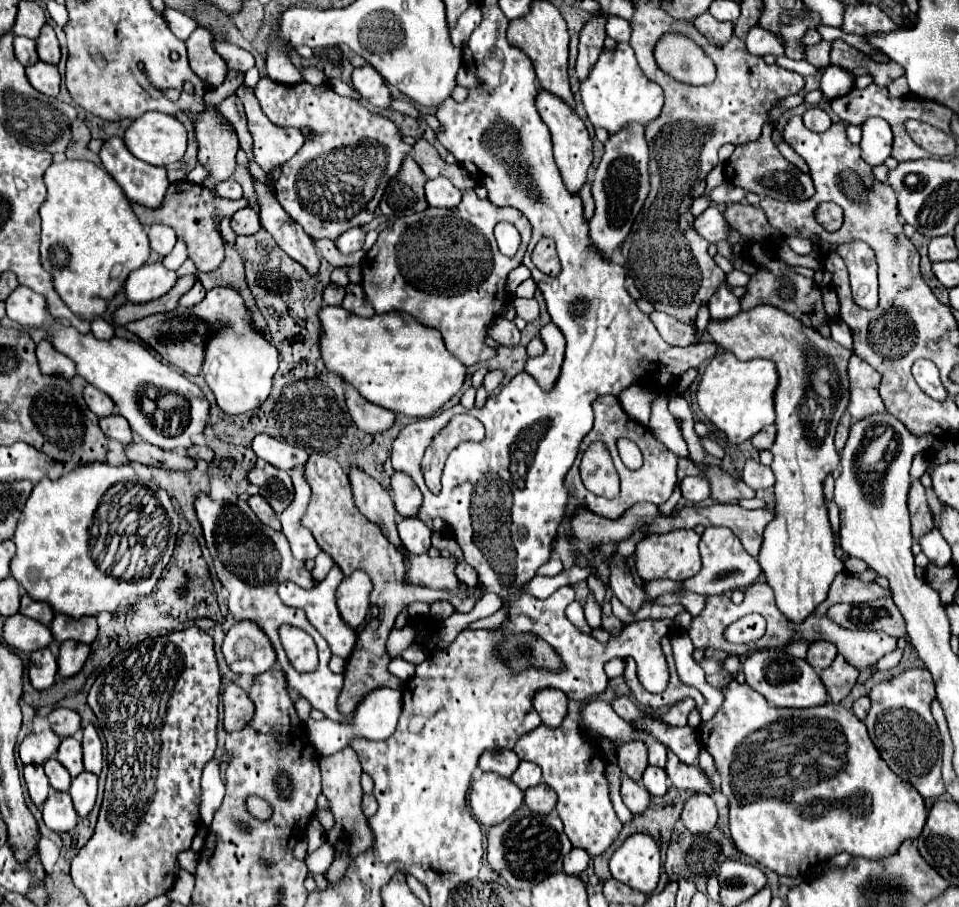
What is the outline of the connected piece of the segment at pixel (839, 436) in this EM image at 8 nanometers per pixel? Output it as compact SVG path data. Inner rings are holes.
M845 413L843 419L839 421L837 433L835 433L835 447L837 447L837 451L843 449L843 445L847 441L847 435L849 435L849 427L851 427L851 417L849 417L849 413Z

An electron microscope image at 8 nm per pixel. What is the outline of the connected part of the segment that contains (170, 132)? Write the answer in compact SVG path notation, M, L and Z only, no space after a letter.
M151 111L151 113L141 115L127 127L125 145L137 159L155 167L167 167L183 159L185 149L187 149L187 131L181 125L181 121L177 121L175 117L159 113L159 111Z

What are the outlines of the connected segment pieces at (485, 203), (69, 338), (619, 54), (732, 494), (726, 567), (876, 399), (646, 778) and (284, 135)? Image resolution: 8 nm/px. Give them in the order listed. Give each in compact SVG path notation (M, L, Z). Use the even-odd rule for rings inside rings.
M465 189L463 201L459 203L457 209L451 211L451 217L449 217L449 211L427 209L423 213L401 217L391 227L383 229L375 245L365 253L361 261L361 273L363 273L361 285L375 313L389 313L389 311L409 313L423 325L439 329L449 351L461 361L465 361L465 365L475 365L479 361L487 361L497 355L497 351L487 347L485 343L487 329L513 301L505 285L507 275L521 263L529 245L529 239L531 239L531 225L517 209L497 207L489 199L479 199L473 189ZM499 221L513 223L521 233L521 247L517 251L517 257L513 259L505 257L495 243L493 227Z
M17 287L5 303L7 317L11 321L23 327L41 329L59 353L75 361L77 375L81 375L87 383L91 383L113 399L117 411L129 421L131 429L139 433L147 443L157 445L161 449L187 449L193 445L191 437L203 433L205 421L209 417L209 403L203 391L187 377L155 359L141 343L117 335L103 341L97 339L93 333L83 335L75 327L65 327L47 311L45 297L37 295L27 287Z
M617 43L615 49L603 49L589 77L581 81L579 93L593 127L605 127L609 133L615 133L633 121L647 125L663 107L663 91L643 75L629 43Z
M707 465L704 471L704 477L710 484L710 498L716 503L737 503L742 499L752 499L755 497L755 491L748 487L743 481L737 481L740 478L734 478L729 473L723 472L718 466ZM745 487L753 492L753 496L744 496Z
M707 527L705 533L701 535L699 549L701 549L701 557L703 557L703 567L697 575L693 575L685 581L645 581L643 591L645 591L647 599L655 601L661 595L679 593L679 591L693 591L693 593L701 593L701 595L727 595L737 589L747 589L749 585L757 583L757 579L763 575L759 561L753 555L745 553L741 541L737 541L737 537L733 535L731 529Z
M853 355L849 361L849 381L851 401L847 409L855 421L861 421L869 415L887 413L877 391L877 385L881 381L881 373L877 373L877 369L873 369L867 361Z
M649 765L643 773L643 785L651 795L665 795L667 793L667 773L661 767Z
M239 87L235 95L245 105L245 113L249 119L249 131L253 135L255 163L265 173L273 173L277 165L289 161L301 149L305 139L299 129L271 125L265 113L259 111L259 101L251 87Z

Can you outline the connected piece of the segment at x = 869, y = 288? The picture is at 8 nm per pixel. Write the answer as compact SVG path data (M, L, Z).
M851 241L835 249L847 269L853 289L853 301L863 309L874 309L878 305L878 266L873 249L863 241Z

